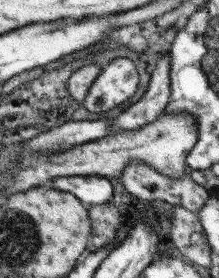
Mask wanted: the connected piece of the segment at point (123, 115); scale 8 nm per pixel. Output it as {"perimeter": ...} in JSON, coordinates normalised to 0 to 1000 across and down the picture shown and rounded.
{"perimeter":[[[772,187],[726,205],[671,288],[662,331],[511,432],[493,486],[626,464],[749,406],[744,392],[758,388],[776,345],[772,219]]]}

